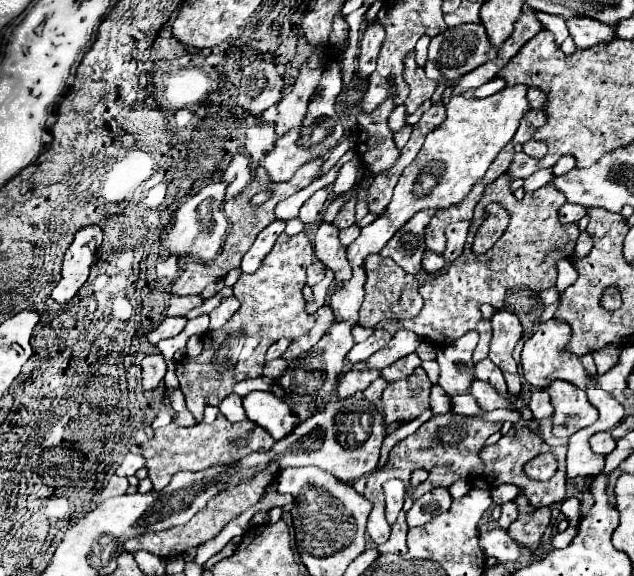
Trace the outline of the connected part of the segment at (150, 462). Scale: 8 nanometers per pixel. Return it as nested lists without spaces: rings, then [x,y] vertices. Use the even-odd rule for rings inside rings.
[[[223,414],[217,416],[213,424],[195,424],[189,428],[181,428],[175,422],[171,422],[165,428],[157,428],[155,436],[147,442],[141,444],[141,454],[145,456],[145,468],[147,468],[147,478],[151,480],[153,490],[161,490],[169,484],[171,476],[177,474],[179,470],[189,470],[189,472],[199,472],[209,466],[217,464],[229,464],[237,462],[239,458],[249,456],[251,452],[269,452],[273,448],[275,440],[267,430],[257,426],[251,420],[235,422],[231,424]]]

